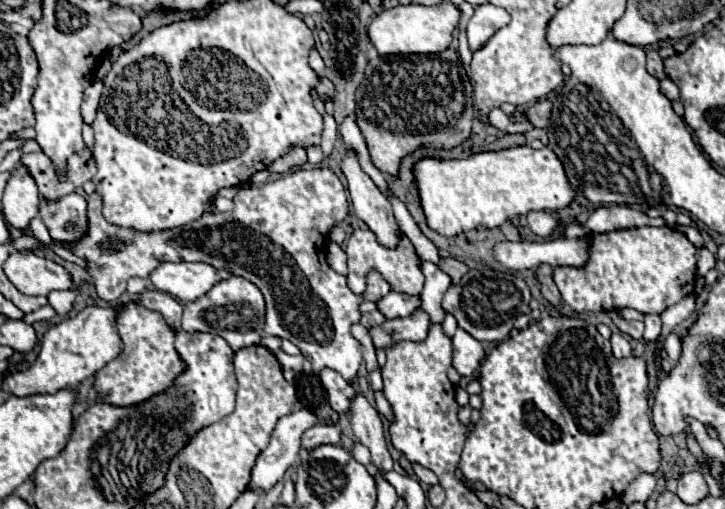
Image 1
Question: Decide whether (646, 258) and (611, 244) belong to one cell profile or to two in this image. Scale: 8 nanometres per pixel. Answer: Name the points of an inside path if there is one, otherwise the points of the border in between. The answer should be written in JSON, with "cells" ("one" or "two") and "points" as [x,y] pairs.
{"cells":"one","points":[[638,261],[621,262]]}

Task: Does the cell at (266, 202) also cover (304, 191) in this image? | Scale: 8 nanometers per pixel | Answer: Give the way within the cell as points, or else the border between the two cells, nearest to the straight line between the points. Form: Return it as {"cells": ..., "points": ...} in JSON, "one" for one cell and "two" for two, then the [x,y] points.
{"cells":"one","points":[[282,191]]}

